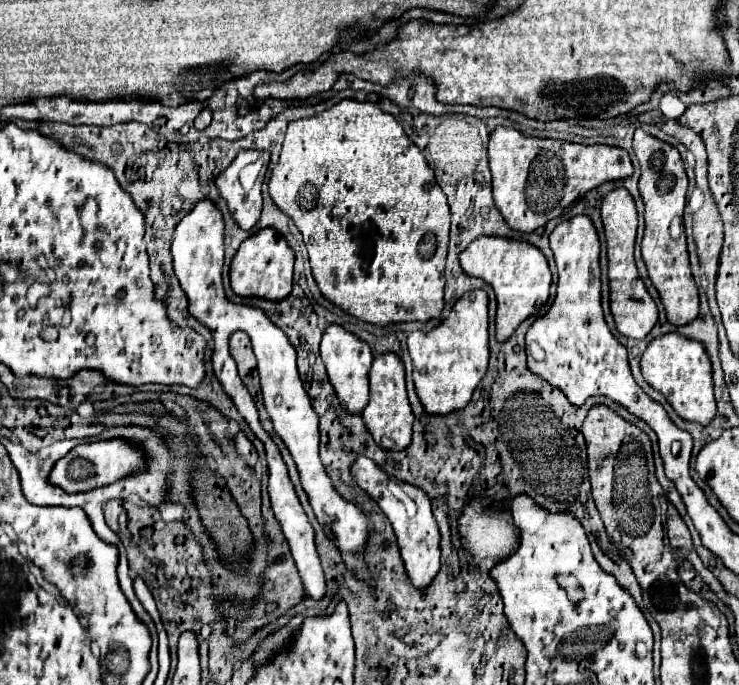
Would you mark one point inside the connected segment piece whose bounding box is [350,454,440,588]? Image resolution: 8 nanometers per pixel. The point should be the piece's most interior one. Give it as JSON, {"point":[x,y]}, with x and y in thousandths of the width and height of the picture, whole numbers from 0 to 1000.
{"point":[552,743]}

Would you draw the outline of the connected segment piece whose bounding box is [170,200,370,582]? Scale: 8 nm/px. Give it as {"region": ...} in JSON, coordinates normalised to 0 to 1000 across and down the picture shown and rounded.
{"region":[[[271,292],[238,330],[235,339],[235,350],[233,350],[233,377],[235,377],[235,397],[238,406],[244,409],[246,423],[254,432],[254,455],[276,476],[284,479],[287,493],[290,493],[290,508],[287,517],[292,517],[292,511],[306,511],[306,496],[311,493],[314,485],[319,482],[330,482],[336,485],[338,496],[341,496],[341,508],[349,526],[349,540],[352,540],[352,552],[355,552],[355,575],[357,575],[357,593],[365,604],[365,613],[371,619],[371,631],[384,642],[384,648],[390,648],[390,657],[403,680],[406,698],[409,698],[409,709],[417,718],[419,736],[425,742],[425,750],[430,756],[430,762],[438,768],[438,774],[444,777],[447,785],[455,788],[468,826],[484,841],[501,850],[501,835],[495,832],[495,823],[490,818],[490,803],[493,803],[493,791],[498,782],[498,768],[495,768],[495,753],[474,733],[468,733],[449,709],[447,698],[441,695],[441,686],[433,674],[430,666],[430,648],[433,648],[433,634],[430,634],[430,607],[419,593],[419,581],[406,558],[403,549],[403,537],[401,537],[401,511],[392,502],[390,491],[360,461],[360,455],[355,450],[341,450],[341,447],[325,447],[325,444],[314,444],[306,429],[303,429],[303,418],[300,418],[300,385],[303,385],[303,321],[300,321],[300,309],[295,307],[295,301],[287,292]]]}

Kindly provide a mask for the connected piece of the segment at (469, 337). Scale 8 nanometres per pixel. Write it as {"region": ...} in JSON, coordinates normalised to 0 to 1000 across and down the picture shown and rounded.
{"region":[[[644,423],[639,432],[625,432],[609,453],[609,461],[587,476],[582,485],[571,488],[571,482],[560,482],[552,488],[552,514],[560,528],[560,564],[563,575],[582,604],[606,604],[614,599],[625,599],[636,581],[641,566],[650,561],[652,549],[658,546],[663,508],[660,508],[660,432],[655,423]]]}

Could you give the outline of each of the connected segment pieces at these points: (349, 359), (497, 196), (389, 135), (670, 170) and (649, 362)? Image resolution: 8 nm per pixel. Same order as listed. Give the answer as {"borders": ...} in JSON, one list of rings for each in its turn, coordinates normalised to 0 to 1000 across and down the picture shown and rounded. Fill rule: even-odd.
{"borders":[[[[447,473],[441,485],[436,488],[433,499],[433,520],[441,531],[441,543],[447,552],[447,561],[455,569],[455,578],[474,601],[490,601],[498,584],[498,540],[506,526],[506,517],[495,499],[482,493],[476,485],[465,482],[457,473]]],[[[674,184],[663,193],[660,234],[666,251],[668,295],[682,321],[704,339],[720,339],[742,321],[755,318],[779,292],[817,266],[850,260],[858,245],[844,216],[820,210],[771,210],[747,201],[709,199],[696,187]]],[[[463,146],[452,152],[449,158],[422,169],[422,172],[409,172],[398,175],[390,181],[387,201],[382,210],[379,234],[373,245],[365,254],[365,289],[371,298],[390,312],[403,336],[411,345],[411,356],[417,362],[419,374],[419,388],[422,388],[422,403],[447,441],[468,453],[471,458],[503,470],[503,473],[528,473],[528,470],[555,470],[555,467],[568,467],[576,470],[582,464],[593,464],[598,450],[601,450],[601,388],[604,388],[604,362],[606,362],[606,339],[609,339],[609,304],[604,295],[604,283],[593,272],[587,260],[587,248],[579,242],[576,231],[571,228],[568,216],[549,199],[544,184],[536,178],[536,172],[525,164],[517,164],[512,155],[501,149],[484,149],[484,146]]],[[[871,190],[858,193],[858,225],[866,236],[866,283],[874,298],[874,339],[869,347],[869,377],[877,391],[877,403],[888,418],[893,438],[901,450],[901,461],[909,473],[926,476],[945,461],[945,420],[939,415],[928,362],[928,342],[926,342],[926,301],[928,301],[928,280],[931,280],[931,257],[926,248],[926,236],[920,222],[899,207],[890,204]]],[[[915,485],[896,488],[880,499],[866,526],[871,555],[893,569],[901,584],[909,590],[915,604],[926,613],[958,619],[969,604],[966,584],[966,558],[963,558],[963,528],[950,499],[934,496]]]]}

